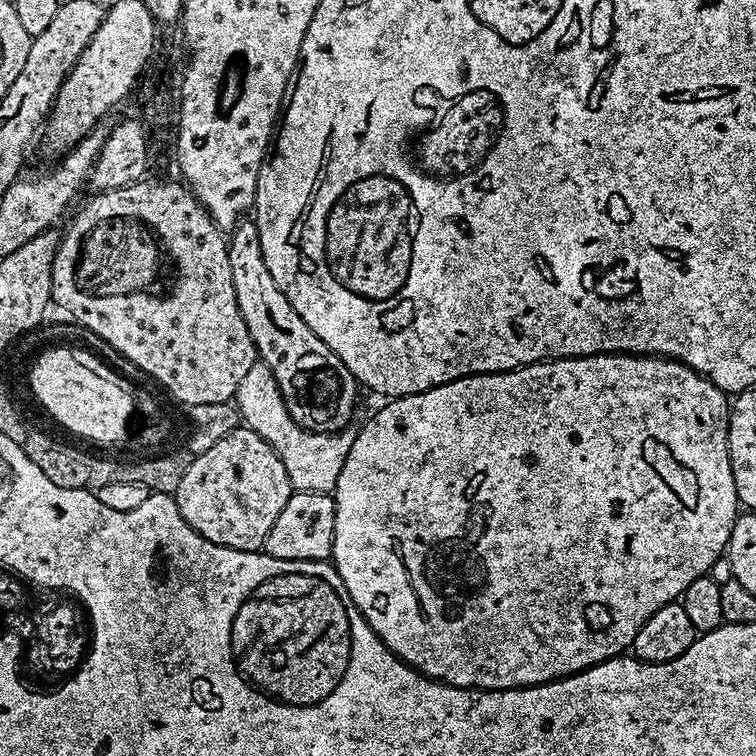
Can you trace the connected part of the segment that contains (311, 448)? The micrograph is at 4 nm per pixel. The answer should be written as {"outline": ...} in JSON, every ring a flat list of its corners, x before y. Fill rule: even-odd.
{"outline":[[262,362,250,366,246,378,242,378,242,386,238,386,234,403,240,411,241,421,247,428,254,430,279,456,282,456,282,464,290,474,290,482,295,491,335,493,338,474,342,474,346,454,350,454,353,438,351,431,341,430,329,434,308,432,300,428,298,422,294,422,294,418,290,418,286,410,274,374]]}

